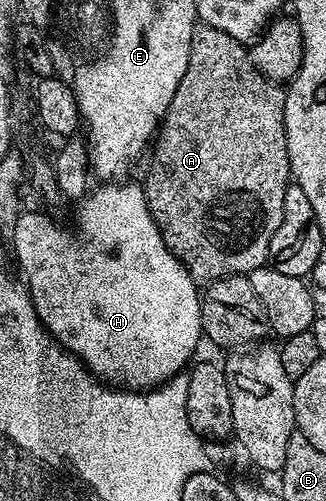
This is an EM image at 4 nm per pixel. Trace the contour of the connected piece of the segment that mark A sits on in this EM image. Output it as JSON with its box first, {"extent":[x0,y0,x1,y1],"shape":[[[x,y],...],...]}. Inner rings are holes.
{"extent":[153,25,291,285],"shape":[[[204,25],[193,28],[191,53],[187,57],[187,73],[183,73],[183,81],[179,81],[179,89],[175,89],[175,97],[171,97],[171,105],[165,116],[161,118],[159,130],[155,135],[157,148],[153,151],[153,187],[157,190],[155,207],[163,220],[163,231],[169,246],[178,256],[183,257],[189,274],[202,284],[208,285],[213,280],[225,279],[228,275],[248,275],[255,268],[266,266],[271,237],[275,237],[275,229],[279,229],[279,221],[283,221],[283,197],[287,197],[287,189],[291,186],[291,168],[285,132],[285,92],[286,88],[282,84],[268,80],[255,67],[246,44],[235,38],[226,28]],[[259,125],[263,125],[263,133],[257,131]],[[213,129],[215,129],[213,137],[207,137],[205,131],[213,131]]]}

